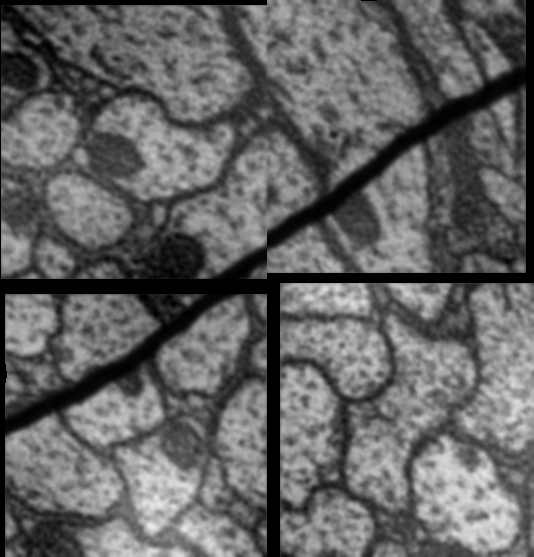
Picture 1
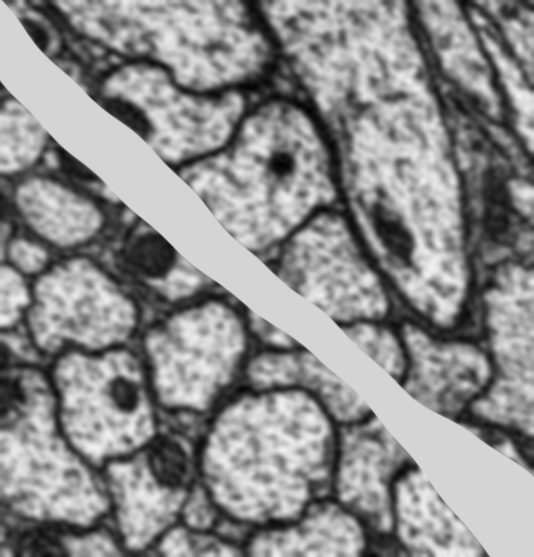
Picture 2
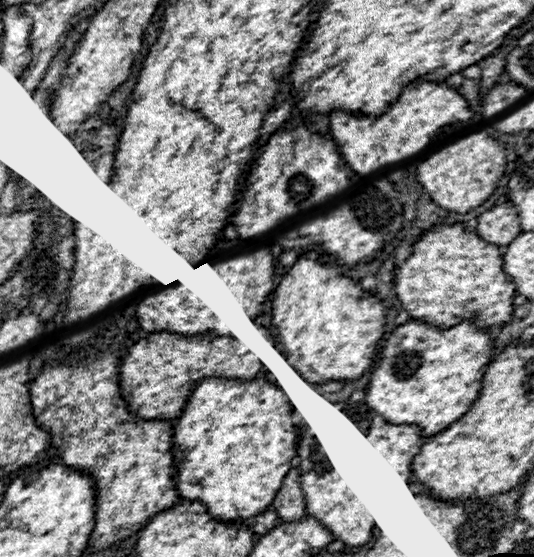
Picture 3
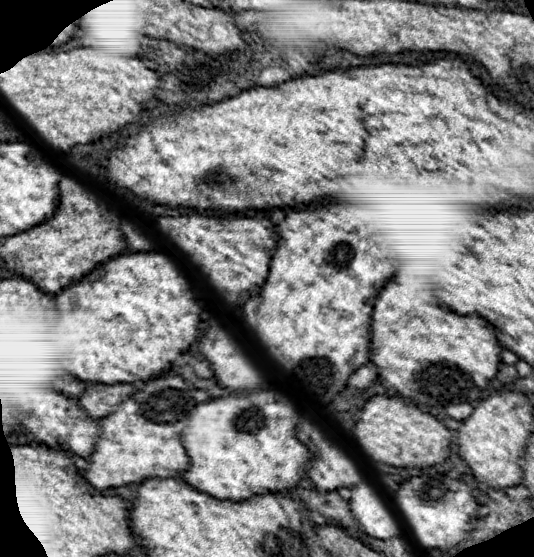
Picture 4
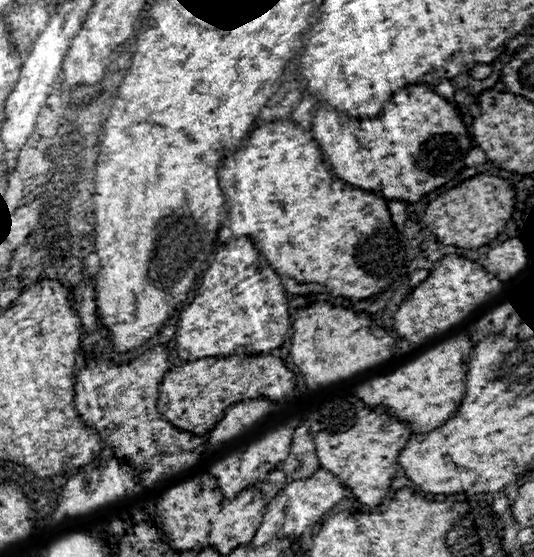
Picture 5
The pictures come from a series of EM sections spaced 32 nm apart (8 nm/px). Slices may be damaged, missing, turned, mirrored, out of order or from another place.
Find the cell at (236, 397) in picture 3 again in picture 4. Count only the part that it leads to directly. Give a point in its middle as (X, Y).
(129, 317)

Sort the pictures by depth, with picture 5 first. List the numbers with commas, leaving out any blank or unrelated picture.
5, 1, 2, 4, 3

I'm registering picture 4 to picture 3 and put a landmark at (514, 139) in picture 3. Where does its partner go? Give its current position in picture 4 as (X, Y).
(457, 463)

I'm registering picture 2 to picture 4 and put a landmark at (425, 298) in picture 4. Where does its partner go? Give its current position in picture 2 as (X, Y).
(205, 106)

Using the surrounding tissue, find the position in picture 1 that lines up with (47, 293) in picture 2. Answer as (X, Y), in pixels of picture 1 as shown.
(77, 320)

